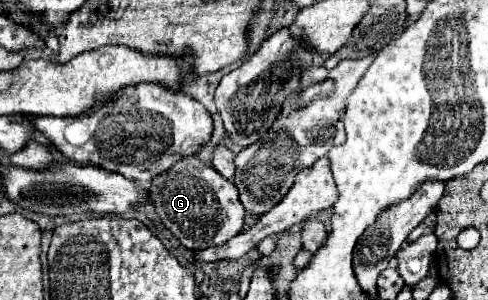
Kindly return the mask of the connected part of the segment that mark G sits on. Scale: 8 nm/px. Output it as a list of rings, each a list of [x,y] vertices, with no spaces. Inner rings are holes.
[[[197,157],[179,159],[171,169],[155,175],[149,187],[149,199],[161,223],[189,249],[199,249],[201,243],[225,243],[241,233],[245,209],[239,203],[233,181],[223,179],[223,175]]]

